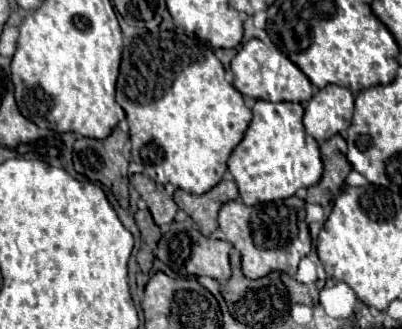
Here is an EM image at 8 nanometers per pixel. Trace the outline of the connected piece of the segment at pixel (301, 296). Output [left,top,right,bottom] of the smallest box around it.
[281,274,313,306]

